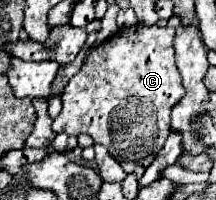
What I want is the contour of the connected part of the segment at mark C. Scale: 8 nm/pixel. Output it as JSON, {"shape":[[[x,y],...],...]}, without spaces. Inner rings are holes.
{"shape":[[[136,25],[130,29],[118,31],[114,37],[94,47],[82,69],[68,81],[62,93],[62,111],[54,119],[52,129],[56,133],[80,135],[88,133],[96,143],[102,143],[110,155],[122,165],[126,173],[134,173],[138,179],[146,171],[146,165],[158,155],[168,133],[170,133],[170,111],[182,99],[184,85],[174,61],[174,29],[170,27],[146,27]]]}

